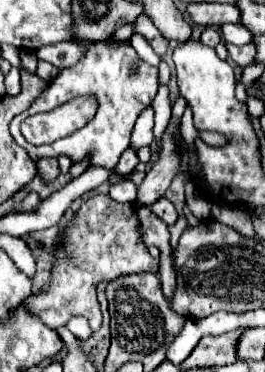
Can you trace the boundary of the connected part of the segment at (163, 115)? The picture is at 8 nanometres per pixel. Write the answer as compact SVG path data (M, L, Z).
M166 85L162 89L158 89L158 93L156 93L154 101L152 101L152 109L154 109L154 141L157 144L158 154L162 135L166 131L170 115L172 115L172 109L170 109L170 103L168 103L168 87Z

